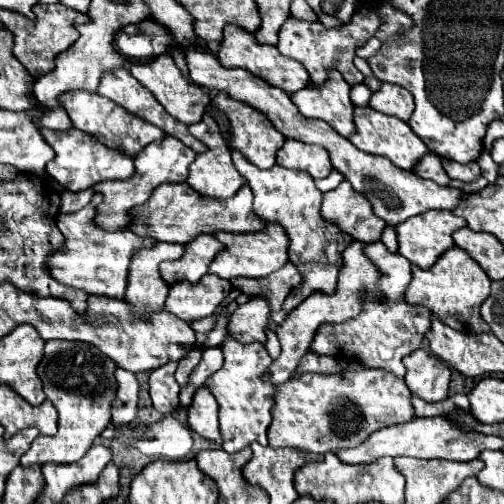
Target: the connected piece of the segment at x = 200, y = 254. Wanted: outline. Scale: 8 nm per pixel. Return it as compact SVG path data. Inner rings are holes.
M209 233L197 235L193 241L185 243L185 251L179 259L175 261L163 261L159 265L161 277L165 283L175 283L175 281L189 281L197 283L209 269L211 261L215 259L215 253L223 249L225 245Z

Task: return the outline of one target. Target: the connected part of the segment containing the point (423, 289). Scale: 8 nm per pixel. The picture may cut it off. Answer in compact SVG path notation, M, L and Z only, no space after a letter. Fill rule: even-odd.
M453 247L431 269L413 269L413 281L405 291L405 299L411 305L427 307L439 321L455 331L463 333L489 333L487 323L479 315L481 303L489 297L491 279L461 247Z

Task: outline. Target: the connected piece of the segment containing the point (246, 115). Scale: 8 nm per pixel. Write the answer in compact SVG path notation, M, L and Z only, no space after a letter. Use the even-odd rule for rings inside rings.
M215 93L211 103L205 109L207 113L223 113L225 119L229 121L227 127L227 145L231 151L241 153L249 163L253 163L259 169L269 169L275 165L275 153L279 149L279 145L283 145L285 137L273 129L273 125L269 125L269 121L255 113L255 109L251 109L249 105L241 105L237 101L231 101L225 93Z

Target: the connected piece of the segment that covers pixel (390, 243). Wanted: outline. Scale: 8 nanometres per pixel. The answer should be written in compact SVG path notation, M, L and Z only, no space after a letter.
M386 226L383 229L383 233L381 233L381 241L383 241L383 245L389 249L389 251L397 251L397 239L395 239L395 229L391 226Z

